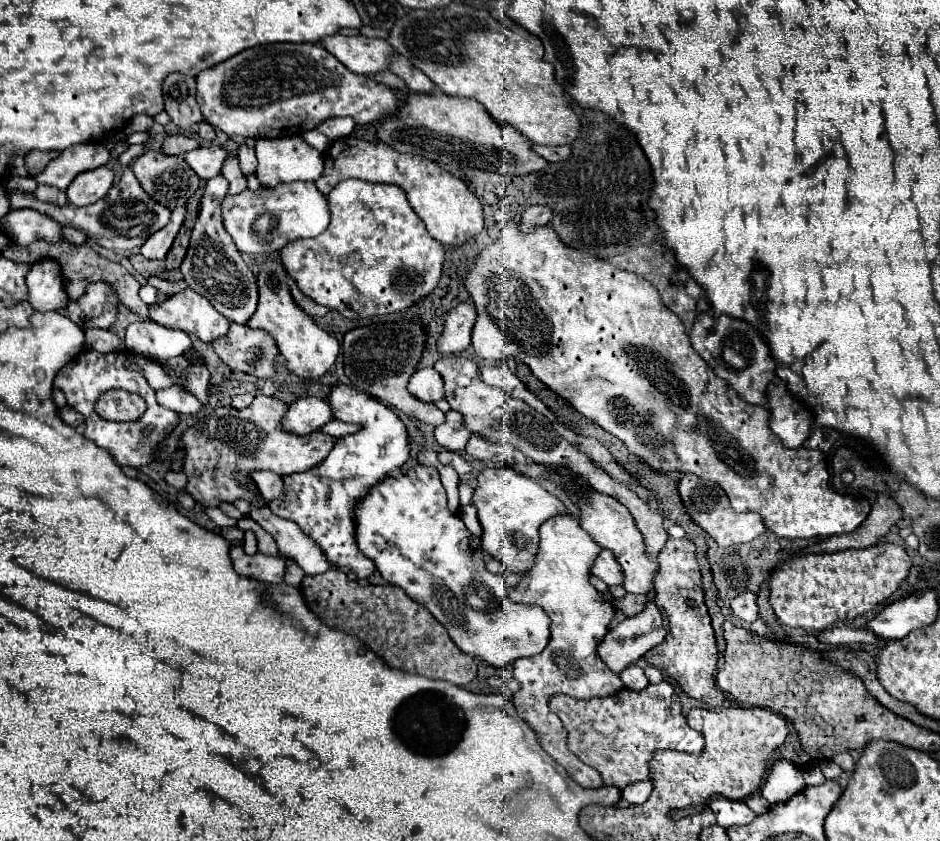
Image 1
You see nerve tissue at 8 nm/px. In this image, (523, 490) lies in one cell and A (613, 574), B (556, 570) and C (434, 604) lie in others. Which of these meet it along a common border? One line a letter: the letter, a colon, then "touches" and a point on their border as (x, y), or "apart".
A: apart
B: touches (539, 540)
C: touches (480, 545)

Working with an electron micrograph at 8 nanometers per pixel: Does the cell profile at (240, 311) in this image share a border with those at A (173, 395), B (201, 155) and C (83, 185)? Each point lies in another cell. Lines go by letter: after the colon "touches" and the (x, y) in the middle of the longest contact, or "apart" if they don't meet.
A: apart
B: touches (213, 176)
C: apart

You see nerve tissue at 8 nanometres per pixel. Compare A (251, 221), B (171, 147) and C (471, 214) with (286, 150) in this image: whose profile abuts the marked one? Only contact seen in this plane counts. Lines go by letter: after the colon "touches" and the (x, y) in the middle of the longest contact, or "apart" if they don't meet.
A: touches (287, 182)
B: apart
C: touches (323, 167)

